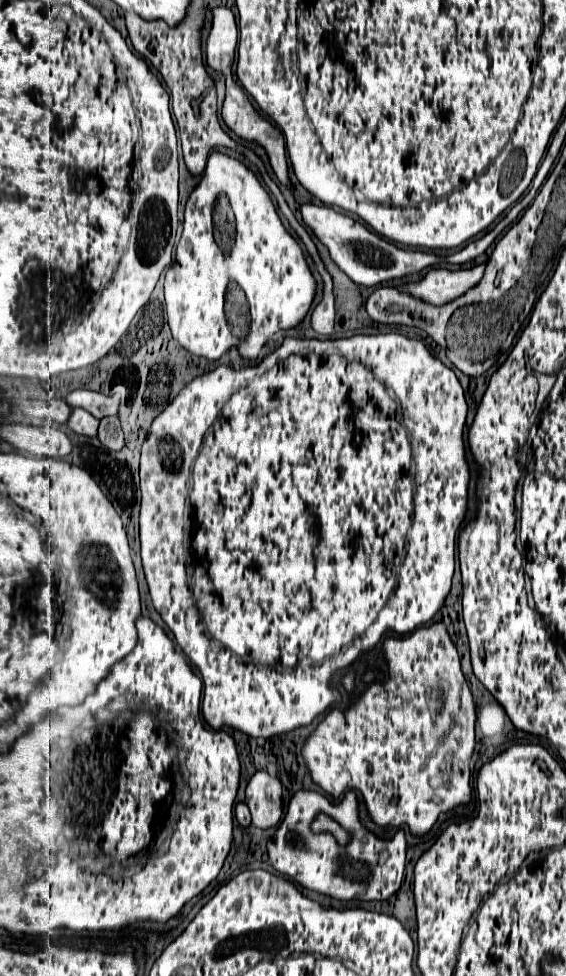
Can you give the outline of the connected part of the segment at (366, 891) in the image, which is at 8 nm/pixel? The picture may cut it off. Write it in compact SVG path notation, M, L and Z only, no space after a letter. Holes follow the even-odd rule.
M317 791L295 793L289 803L285 819L277 827L273 839L267 843L267 851L271 865L279 873L289 875L293 881L307 889L313 889L317 893L341 901L389 899L393 893L399 891L407 863L405 861L407 843L403 831L397 831L391 841L381 841L373 833L367 833L357 815L355 793L345 795L343 801L339 801L337 805L333 805L333 801L329 801ZM319 813L333 817L333 821L337 821L351 835L351 841L347 845L339 845L331 833L311 831L311 823Z

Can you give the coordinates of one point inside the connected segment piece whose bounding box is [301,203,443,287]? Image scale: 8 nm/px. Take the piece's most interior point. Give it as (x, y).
(347, 240)

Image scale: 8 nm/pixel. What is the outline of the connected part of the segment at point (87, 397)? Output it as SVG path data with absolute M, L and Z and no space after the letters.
M77 389L77 391L69 393L65 397L65 401L69 401L69 405L73 405L73 407L81 407L81 409L89 411L97 419L119 413L119 397L107 397L103 393L95 393L95 391L87 391L87 389Z

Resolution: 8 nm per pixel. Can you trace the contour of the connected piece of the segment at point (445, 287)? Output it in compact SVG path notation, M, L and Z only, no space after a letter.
M477 265L473 269L461 269L461 271L447 271L442 268L432 268L429 273L411 285L401 285L399 289L409 289L415 297L421 297L423 301L429 301L431 305L443 305L445 301L451 301L453 297L459 297L477 281L481 279L485 265Z

